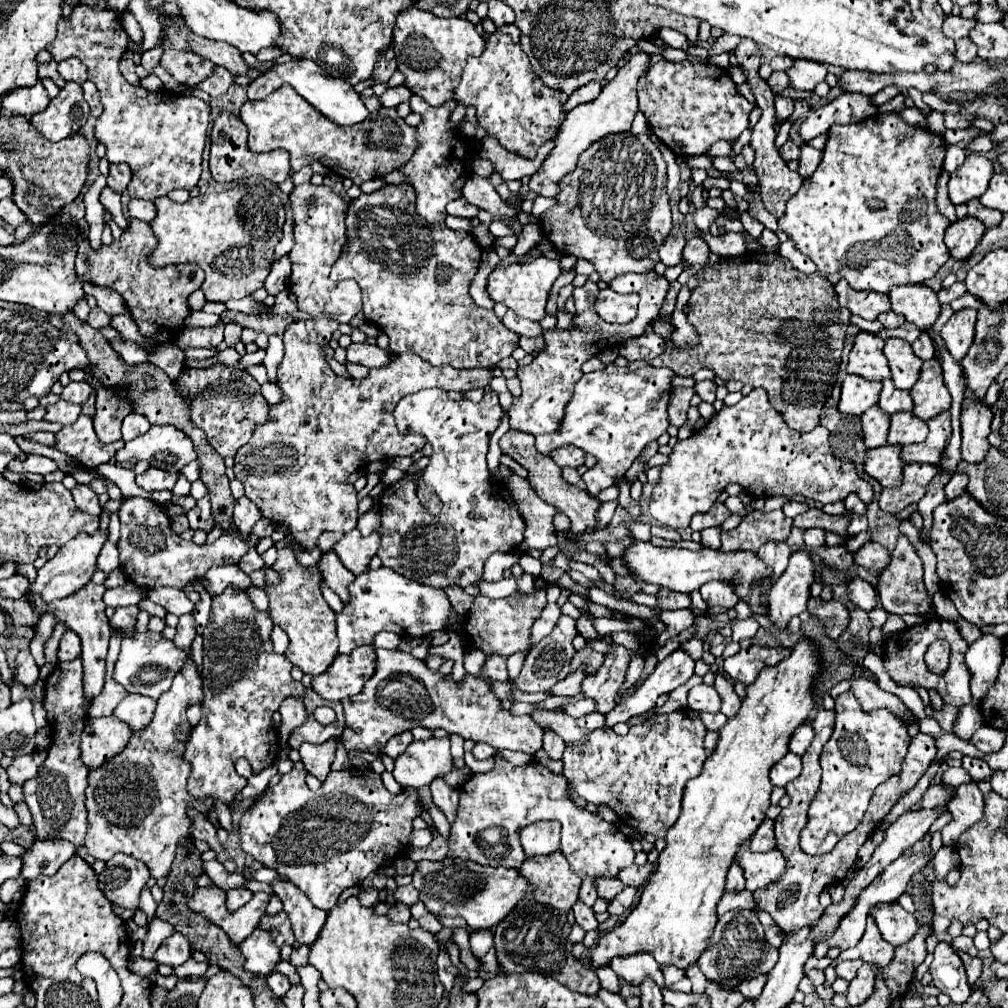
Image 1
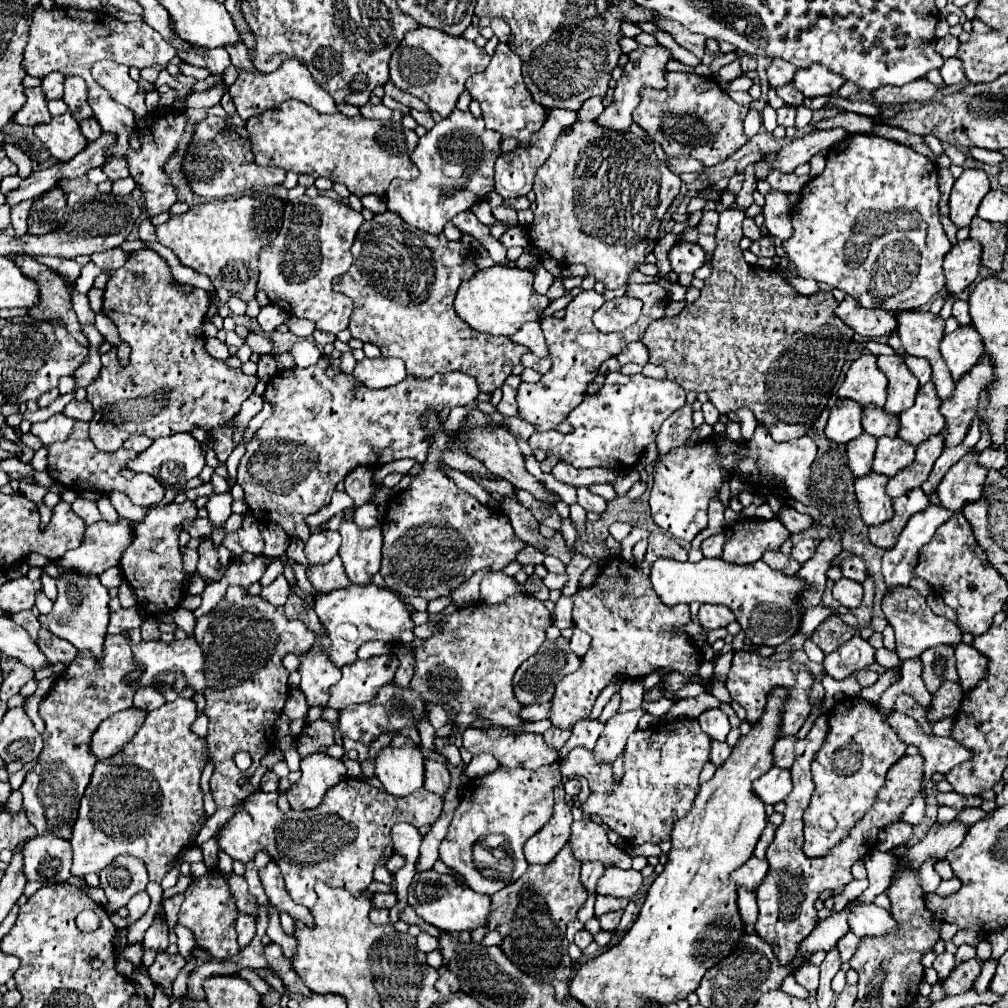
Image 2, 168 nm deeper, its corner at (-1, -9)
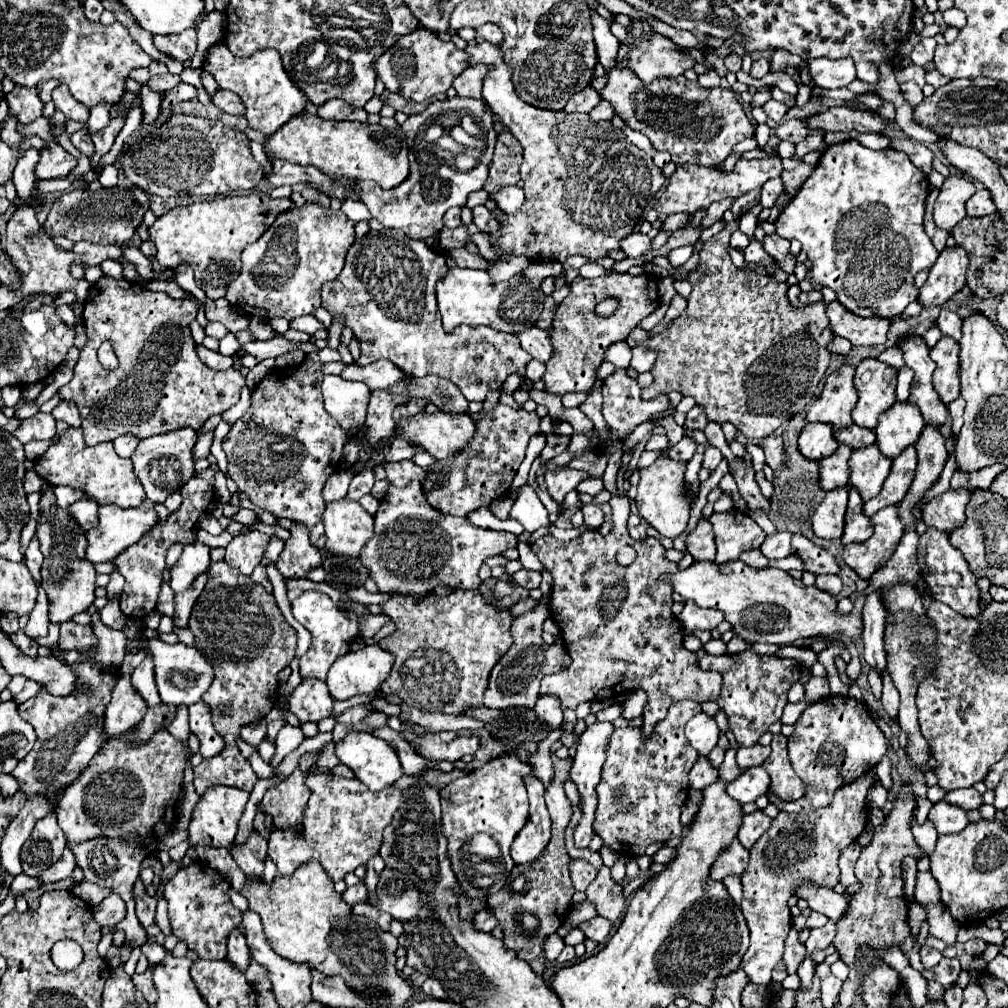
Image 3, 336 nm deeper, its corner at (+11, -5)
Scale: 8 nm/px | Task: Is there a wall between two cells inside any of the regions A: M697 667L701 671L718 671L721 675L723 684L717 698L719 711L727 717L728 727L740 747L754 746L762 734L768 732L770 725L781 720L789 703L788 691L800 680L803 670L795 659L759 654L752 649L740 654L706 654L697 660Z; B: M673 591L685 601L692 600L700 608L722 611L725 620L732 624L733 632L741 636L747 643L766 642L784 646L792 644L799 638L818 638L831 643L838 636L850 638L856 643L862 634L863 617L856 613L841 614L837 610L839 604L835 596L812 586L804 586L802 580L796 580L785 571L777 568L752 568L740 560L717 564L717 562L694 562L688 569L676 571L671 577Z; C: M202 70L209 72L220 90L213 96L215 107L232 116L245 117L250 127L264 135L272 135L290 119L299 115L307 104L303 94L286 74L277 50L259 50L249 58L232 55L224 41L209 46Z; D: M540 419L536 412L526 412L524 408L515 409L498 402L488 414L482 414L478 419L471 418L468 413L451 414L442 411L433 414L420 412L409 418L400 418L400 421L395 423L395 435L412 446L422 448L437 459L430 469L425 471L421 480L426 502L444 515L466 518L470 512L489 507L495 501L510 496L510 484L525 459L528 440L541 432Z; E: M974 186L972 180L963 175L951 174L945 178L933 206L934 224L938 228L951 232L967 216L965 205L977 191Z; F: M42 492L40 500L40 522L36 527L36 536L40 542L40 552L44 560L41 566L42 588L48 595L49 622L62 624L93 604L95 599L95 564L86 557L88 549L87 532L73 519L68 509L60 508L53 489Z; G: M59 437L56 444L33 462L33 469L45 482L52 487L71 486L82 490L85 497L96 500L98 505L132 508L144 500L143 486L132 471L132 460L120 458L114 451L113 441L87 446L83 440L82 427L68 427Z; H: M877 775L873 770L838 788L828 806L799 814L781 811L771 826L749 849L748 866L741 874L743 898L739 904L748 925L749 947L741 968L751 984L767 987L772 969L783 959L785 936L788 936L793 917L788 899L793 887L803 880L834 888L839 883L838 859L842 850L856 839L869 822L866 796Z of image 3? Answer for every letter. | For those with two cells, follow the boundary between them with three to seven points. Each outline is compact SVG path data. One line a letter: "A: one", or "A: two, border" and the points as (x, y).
A: one
B: one
C: two, border (220, 89), (231, 90), (238, 96), (244, 107), (245, 116)
D: two, border (474, 419), (474, 430), (467, 442), (457, 452), (444, 459), (437, 460)
E: one
F: one
G: one
H: one

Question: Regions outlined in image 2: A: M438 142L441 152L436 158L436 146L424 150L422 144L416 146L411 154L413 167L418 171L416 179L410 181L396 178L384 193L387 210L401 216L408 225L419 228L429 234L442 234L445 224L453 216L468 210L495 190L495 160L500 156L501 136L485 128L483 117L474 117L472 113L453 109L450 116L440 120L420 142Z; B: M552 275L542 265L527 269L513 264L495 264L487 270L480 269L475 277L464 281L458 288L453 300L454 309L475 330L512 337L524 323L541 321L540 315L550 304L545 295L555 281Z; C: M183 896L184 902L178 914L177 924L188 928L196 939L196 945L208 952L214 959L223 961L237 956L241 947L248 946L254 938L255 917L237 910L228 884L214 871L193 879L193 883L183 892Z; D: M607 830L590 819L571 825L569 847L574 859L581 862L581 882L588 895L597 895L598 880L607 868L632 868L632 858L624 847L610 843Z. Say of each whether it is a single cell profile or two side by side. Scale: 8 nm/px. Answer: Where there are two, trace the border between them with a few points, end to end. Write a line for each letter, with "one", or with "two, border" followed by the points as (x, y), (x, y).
A: one
B: two, border (533, 269), (533, 287), (540, 293), (545, 294)
C: two, border (239, 912), (234, 920), (234, 929), (237, 942), (241, 946)
D: two, border (581, 864), (584, 862), (600, 862), (606, 868)

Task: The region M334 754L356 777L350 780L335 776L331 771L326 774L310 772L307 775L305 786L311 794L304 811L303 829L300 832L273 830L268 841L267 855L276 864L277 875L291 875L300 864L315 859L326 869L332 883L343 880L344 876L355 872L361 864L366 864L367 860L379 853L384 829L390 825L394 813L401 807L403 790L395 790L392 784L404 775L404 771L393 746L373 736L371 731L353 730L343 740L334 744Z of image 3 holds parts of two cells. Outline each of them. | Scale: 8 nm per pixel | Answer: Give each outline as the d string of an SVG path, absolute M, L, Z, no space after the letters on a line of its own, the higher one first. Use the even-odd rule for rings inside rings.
M350 731L343 740L334 744L334 754L338 756L341 764L352 770L356 779L361 784L365 784L371 792L380 792L392 787L392 784L404 775L394 747L373 736L371 731Z
M331 771L326 774L310 772L305 779L305 786L309 788L311 794L304 811L303 829L300 832L273 830L267 845L267 855L276 864L277 875L291 875L300 864L315 859L326 869L332 883L336 883L338 880L343 880L348 873L355 872L361 864L366 864L367 860L379 853L384 829L390 825L394 813L401 807L403 790L388 787L380 792L371 792L356 777L350 780L335 776Z

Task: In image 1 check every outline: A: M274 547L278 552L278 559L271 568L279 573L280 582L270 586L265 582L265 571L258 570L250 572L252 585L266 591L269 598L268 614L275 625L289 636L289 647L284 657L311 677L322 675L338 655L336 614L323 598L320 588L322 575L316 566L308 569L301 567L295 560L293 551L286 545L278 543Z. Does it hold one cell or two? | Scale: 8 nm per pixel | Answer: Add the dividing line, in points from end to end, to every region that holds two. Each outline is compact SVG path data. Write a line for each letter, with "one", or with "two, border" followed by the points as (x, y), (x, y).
A: one

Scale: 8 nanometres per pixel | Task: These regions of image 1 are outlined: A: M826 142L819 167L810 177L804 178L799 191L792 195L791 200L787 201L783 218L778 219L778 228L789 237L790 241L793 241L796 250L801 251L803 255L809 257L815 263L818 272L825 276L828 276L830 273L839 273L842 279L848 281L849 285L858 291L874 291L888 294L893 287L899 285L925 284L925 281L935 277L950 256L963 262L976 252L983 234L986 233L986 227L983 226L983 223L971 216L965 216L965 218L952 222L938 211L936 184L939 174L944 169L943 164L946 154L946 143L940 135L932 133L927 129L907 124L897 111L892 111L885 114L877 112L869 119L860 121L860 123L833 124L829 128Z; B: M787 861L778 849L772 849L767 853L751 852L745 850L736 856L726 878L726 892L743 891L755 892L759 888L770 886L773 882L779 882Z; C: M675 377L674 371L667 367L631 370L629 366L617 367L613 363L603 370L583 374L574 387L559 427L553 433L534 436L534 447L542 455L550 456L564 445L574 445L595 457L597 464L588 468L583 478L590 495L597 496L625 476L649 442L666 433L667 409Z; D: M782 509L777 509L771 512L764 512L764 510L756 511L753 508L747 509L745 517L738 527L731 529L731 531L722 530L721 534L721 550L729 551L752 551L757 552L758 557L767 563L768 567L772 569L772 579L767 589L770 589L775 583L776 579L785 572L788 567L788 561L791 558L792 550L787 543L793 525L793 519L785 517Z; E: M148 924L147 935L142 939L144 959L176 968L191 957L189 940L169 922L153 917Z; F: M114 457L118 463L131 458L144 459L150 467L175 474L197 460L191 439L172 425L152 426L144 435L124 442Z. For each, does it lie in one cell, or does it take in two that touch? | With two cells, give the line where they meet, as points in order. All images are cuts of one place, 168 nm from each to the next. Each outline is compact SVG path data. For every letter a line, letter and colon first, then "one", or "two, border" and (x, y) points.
A: two, border (952, 222), (944, 231), (942, 239), (950, 255)
B: two, border (736, 859), (736, 863), (742, 870), (745, 888)
C: one
D: two, border (784, 542), (768, 541), (755, 551)
E: two, border (175, 932), (158, 946), (152, 958)
F: one

